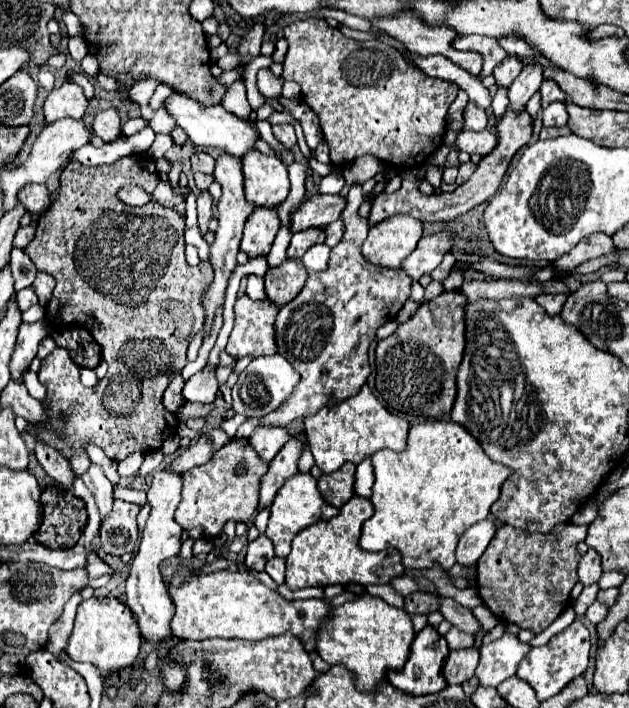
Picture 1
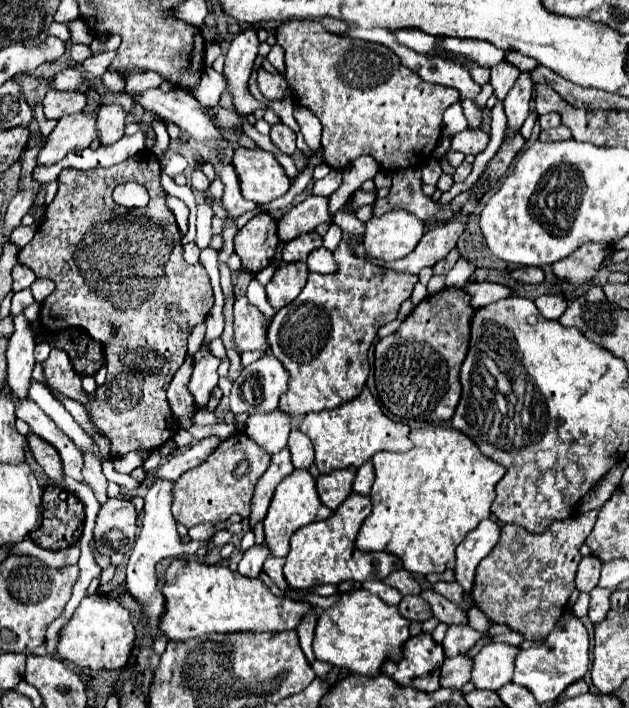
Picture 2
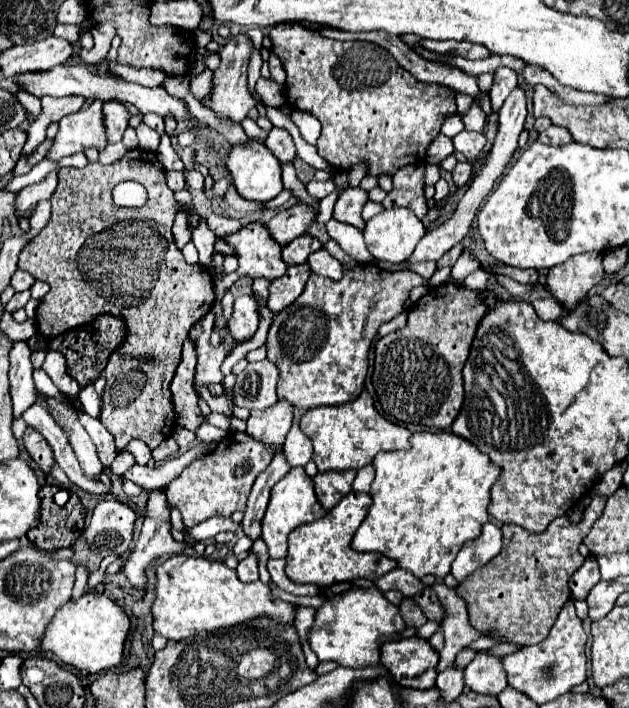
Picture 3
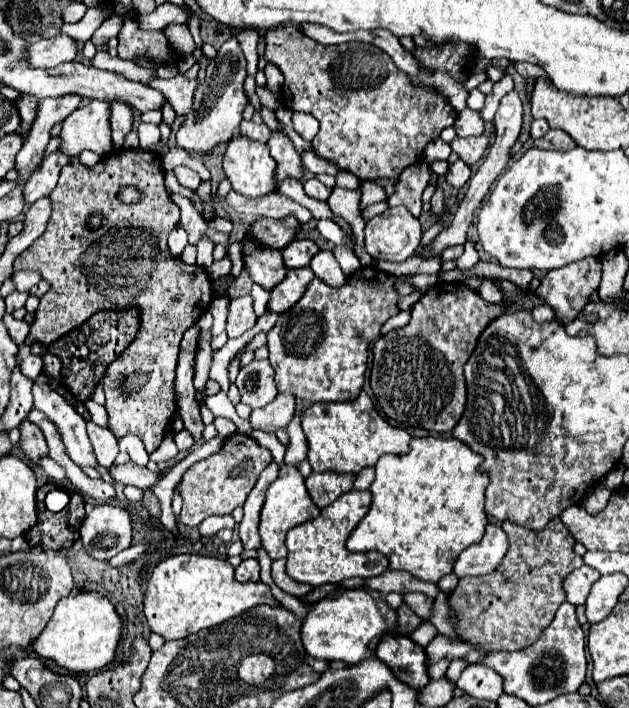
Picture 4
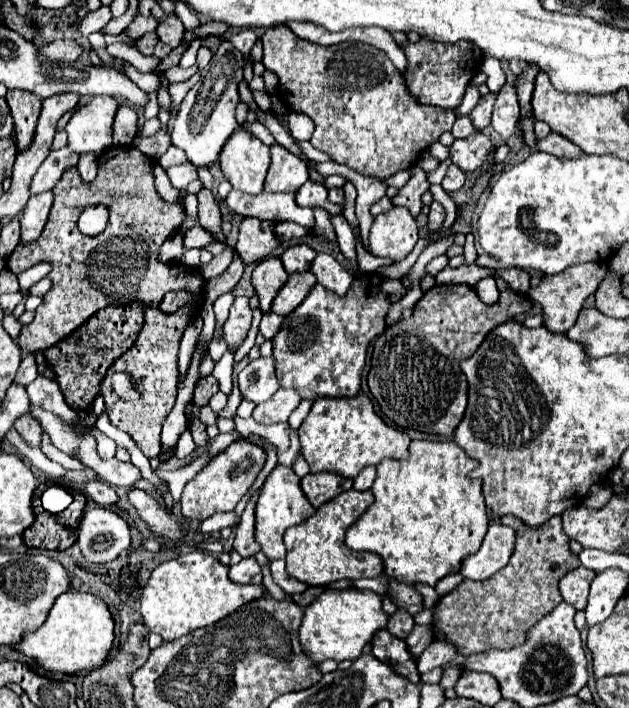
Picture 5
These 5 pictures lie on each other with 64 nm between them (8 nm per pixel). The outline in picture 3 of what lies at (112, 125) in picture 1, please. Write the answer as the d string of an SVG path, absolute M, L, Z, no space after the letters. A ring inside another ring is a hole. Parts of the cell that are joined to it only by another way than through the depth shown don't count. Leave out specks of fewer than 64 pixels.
M110 100L108 104L104 104L104 128L106 128L108 144L122 140L122 134L128 128L128 120L130 120L130 112L122 102Z

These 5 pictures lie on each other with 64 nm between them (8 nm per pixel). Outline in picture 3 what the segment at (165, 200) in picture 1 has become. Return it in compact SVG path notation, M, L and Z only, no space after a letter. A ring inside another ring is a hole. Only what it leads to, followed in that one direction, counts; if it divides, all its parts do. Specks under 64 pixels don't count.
M178 204L178 212L176 212L176 220L174 220L174 238L176 238L176 244L178 248L182 248L186 242L190 242L192 234L190 234L190 228L188 228L188 212L182 204Z

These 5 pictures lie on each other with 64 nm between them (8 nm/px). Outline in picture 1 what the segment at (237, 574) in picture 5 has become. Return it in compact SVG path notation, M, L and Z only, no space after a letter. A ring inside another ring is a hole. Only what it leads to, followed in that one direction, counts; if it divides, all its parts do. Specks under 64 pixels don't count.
M266 534L258 536L256 540L252 540L246 548L246 560L244 564L252 570L264 570L266 562L274 558L274 548L272 548L272 540L268 540Z

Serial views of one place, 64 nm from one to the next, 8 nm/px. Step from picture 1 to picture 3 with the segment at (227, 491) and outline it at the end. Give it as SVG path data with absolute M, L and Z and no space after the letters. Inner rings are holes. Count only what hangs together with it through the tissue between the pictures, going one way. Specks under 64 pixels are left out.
M230 432L210 454L190 464L172 484L168 484L168 504L180 510L186 528L212 516L230 516L236 510L244 512L252 484L256 476L268 468L272 456L274 452L268 452L264 444L250 438L246 432Z

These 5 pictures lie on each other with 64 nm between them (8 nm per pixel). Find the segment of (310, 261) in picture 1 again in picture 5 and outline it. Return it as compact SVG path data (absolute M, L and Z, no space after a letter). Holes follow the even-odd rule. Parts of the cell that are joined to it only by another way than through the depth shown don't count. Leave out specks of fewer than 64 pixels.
M318 252L318 256L314 258L310 270L314 272L314 276L318 278L318 282L320 282L324 288L328 288L328 290L332 290L332 292L336 292L336 294L346 294L346 290L350 288L350 284L352 284L352 280L354 280L354 276L348 274L334 258L332 258L330 254L326 254L326 252Z

